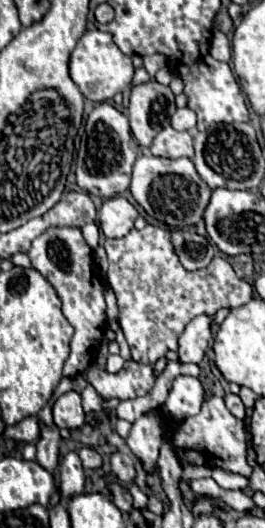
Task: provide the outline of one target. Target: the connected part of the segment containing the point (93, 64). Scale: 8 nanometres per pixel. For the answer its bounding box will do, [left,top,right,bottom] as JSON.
[70,29,134,103]

